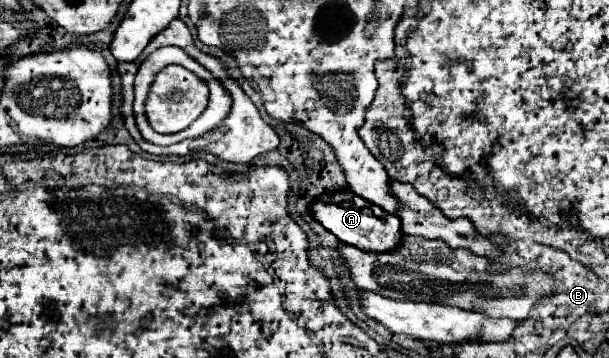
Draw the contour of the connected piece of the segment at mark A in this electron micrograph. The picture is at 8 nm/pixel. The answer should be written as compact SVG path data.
M337 191L331 195L323 195L315 203L311 203L309 209L311 209L313 217L325 229L329 229L339 241L353 245L357 249L363 249L363 251L385 253L385 251L395 249L403 239L401 221L397 215L391 215L391 213L385 213L383 209L377 209L377 205L369 205L369 201L357 197L351 191Z

